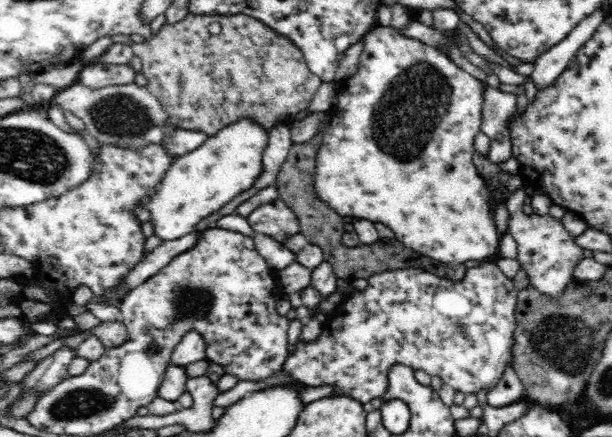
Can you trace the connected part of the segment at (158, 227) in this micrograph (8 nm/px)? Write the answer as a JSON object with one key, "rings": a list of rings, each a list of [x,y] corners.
{"rings":[[[240,118],[240,120],[224,126],[216,134],[209,136],[204,144],[192,152],[178,157],[178,162],[174,162],[174,166],[170,166],[170,170],[166,172],[166,178],[162,179],[157,191],[147,204],[147,209],[152,213],[151,224],[153,224],[153,232],[155,232],[154,237],[171,241],[186,236],[194,230],[202,218],[220,210],[235,196],[252,187],[263,172],[262,155],[268,146],[269,132],[270,128],[264,128],[255,118]]]}

